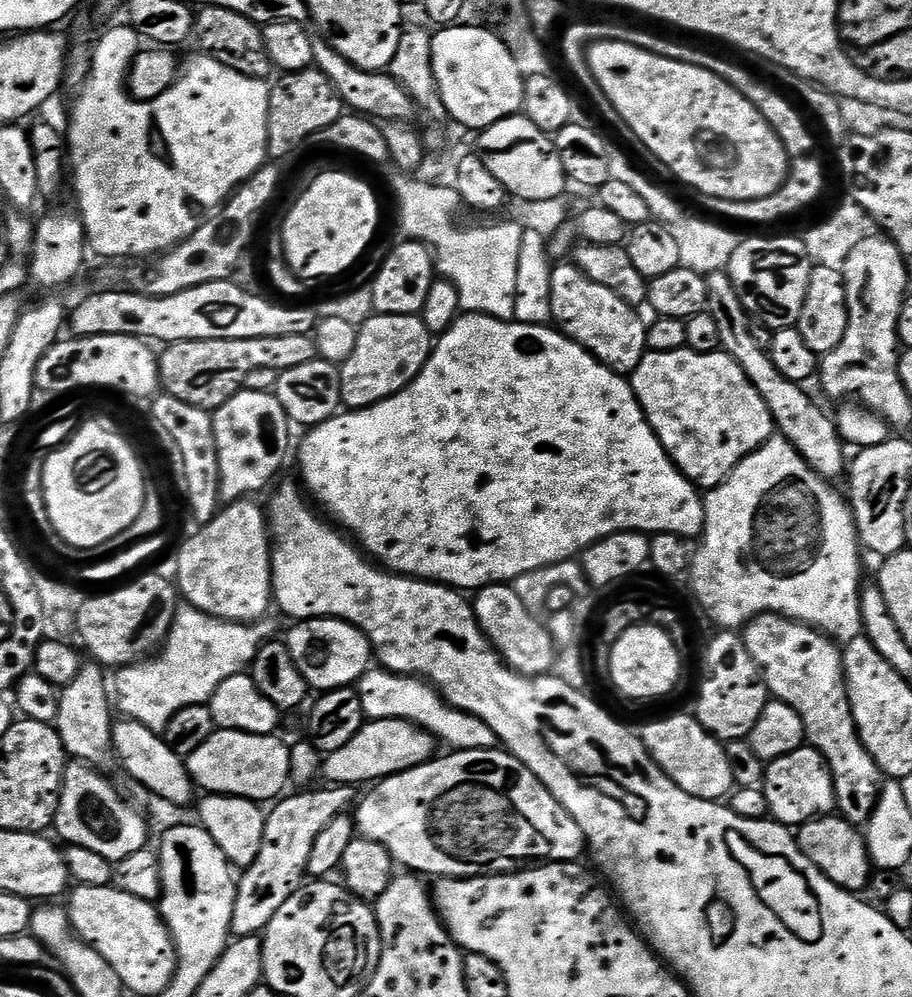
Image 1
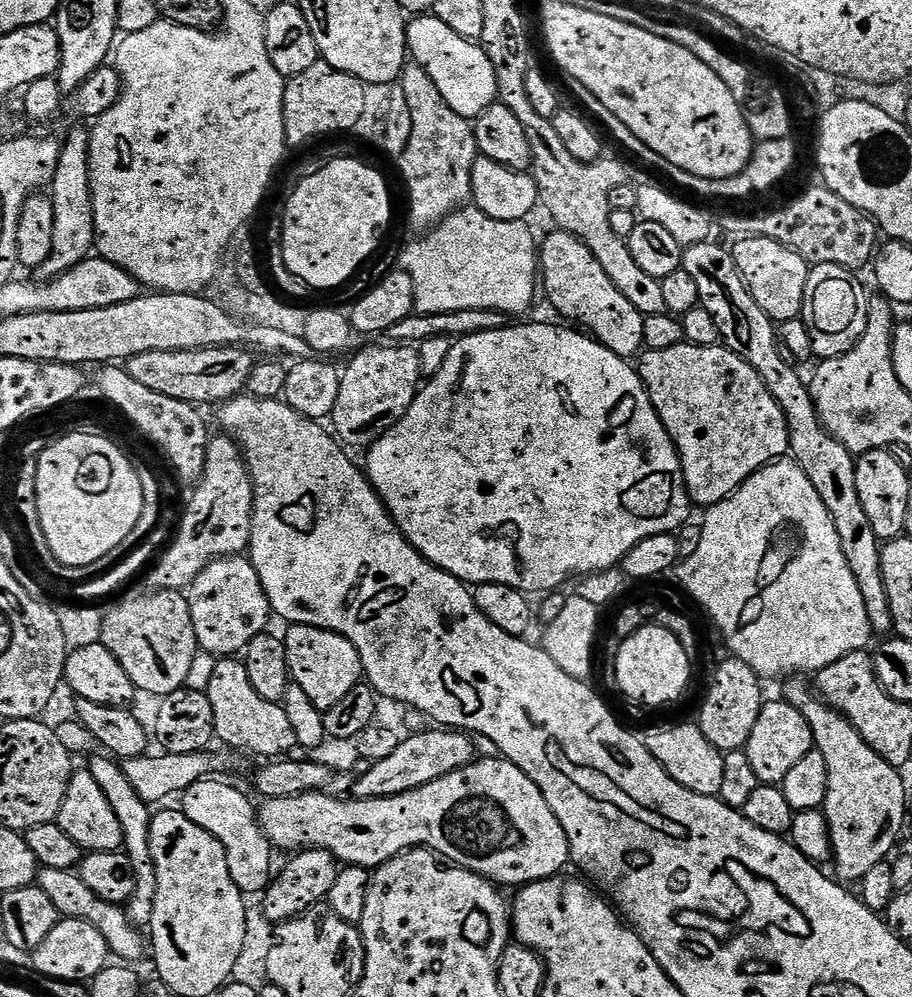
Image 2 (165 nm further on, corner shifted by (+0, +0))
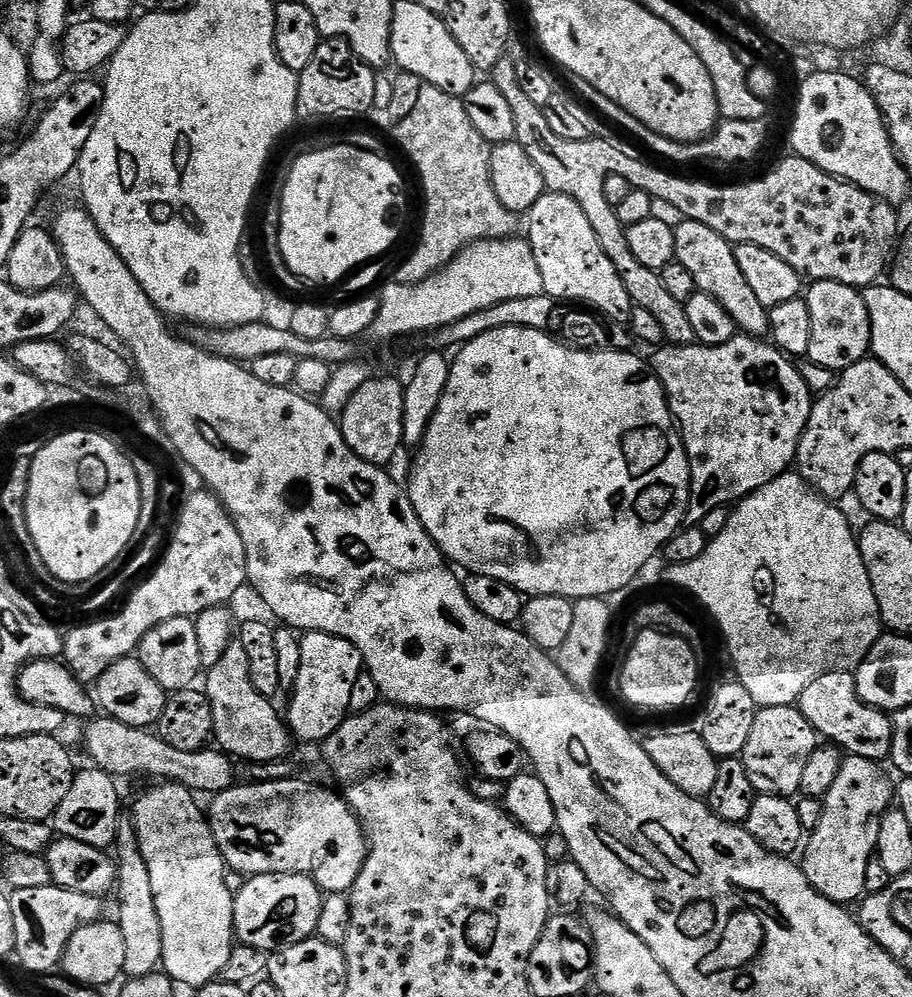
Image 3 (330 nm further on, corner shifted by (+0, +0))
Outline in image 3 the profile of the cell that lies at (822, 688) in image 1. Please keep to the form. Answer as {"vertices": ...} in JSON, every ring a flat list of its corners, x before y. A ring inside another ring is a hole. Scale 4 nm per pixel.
{"vertices":[[845,755,842,766,838,770,838,778,834,778,834,786,822,798,824,813,818,826,811,829,802,848,802,867,810,886,818,890,835,904,851,905,851,900,859,901,865,895,866,866,870,866,870,858,877,855,879,849,880,817,889,811,894,804,894,780,883,772,881,765,874,760]]}

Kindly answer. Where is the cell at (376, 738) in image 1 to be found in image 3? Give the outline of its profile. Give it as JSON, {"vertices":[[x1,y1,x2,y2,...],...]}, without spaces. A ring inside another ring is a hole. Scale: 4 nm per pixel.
{"vertices":[[111,718,93,719,84,732,84,748,93,765,101,768,113,778,120,776,160,776,161,781,181,784,193,794,208,792,215,794,233,787,232,764,223,751,209,746,200,752,190,750,174,750,155,731,147,728,135,728,126,722,118,722]]}

